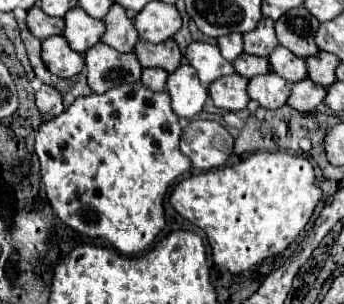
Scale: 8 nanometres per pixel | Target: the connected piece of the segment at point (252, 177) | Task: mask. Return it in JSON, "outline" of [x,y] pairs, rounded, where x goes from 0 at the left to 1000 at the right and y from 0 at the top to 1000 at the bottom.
{"outline":[[[747,497],[683,543],[538,582],[503,615],[491,668],[532,720],[596,760],[619,826],[619,865],[637,878],[660,878],[689,905],[747,872],[753,859],[828,826],[840,799],[887,753],[927,655],[933,622],[916,609],[910,543],[887,516],[858,516],[823,497]]]}

